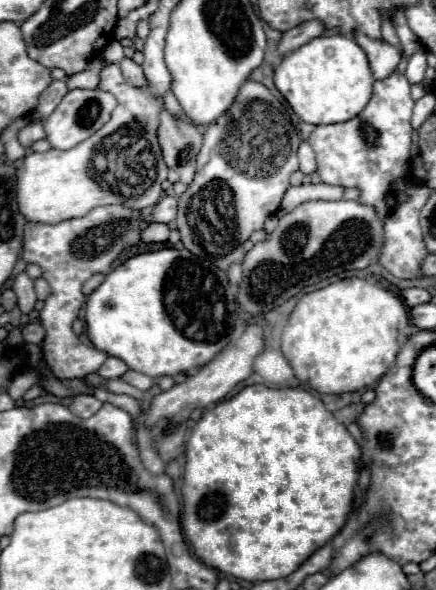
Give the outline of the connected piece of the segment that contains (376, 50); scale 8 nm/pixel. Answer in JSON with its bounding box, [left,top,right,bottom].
[353,34,401,80]

